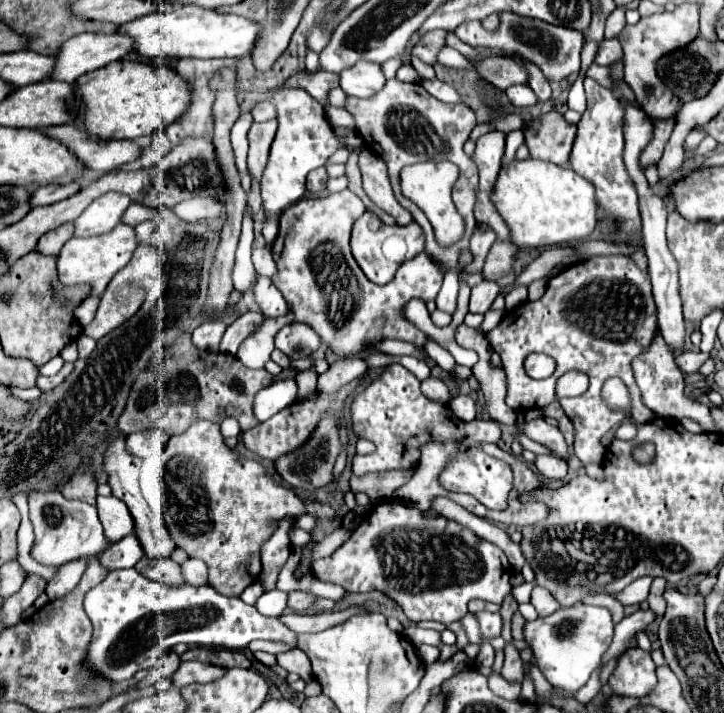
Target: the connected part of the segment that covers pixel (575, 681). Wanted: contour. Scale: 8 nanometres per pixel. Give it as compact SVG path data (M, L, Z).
M579 603L575 607L561 607L549 617L527 621L523 637L533 649L537 667L547 681L557 689L573 693L575 685L585 685L591 673L599 667L601 657L613 639L613 621L609 609Z

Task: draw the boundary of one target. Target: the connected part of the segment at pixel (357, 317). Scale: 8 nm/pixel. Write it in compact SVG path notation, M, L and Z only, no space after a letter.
M349 189L319 199L301 199L283 211L279 235L271 247L277 263L273 285L285 297L289 311L283 317L265 317L263 323L241 343L237 359L243 365L257 369L263 367L271 357L271 349L275 347L273 341L277 331L295 321L309 325L337 357L353 357L377 351L375 345L383 339L401 339L415 345L425 345L429 341L429 335L417 329L403 315L409 295L399 293L399 283L443 283L445 273L441 265L423 251L413 257L413 261L405 261L399 267L395 281L387 285L371 283L355 263L349 249L351 225L363 211L363 201Z

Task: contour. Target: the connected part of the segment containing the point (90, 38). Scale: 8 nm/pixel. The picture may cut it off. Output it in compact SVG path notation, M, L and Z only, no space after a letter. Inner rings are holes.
M121 33L75 35L53 53L55 67L49 79L73 83L77 77L89 71L105 67L111 61L123 59L129 51L131 51L129 37L121 37Z

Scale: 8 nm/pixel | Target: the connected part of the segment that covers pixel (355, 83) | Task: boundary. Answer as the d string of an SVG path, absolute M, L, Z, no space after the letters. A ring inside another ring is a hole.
M359 61L357 65L345 69L345 73L341 73L339 77L341 77L341 89L347 95L361 99L371 97L373 93L381 91L385 85L385 75L381 71L381 65L371 61Z

